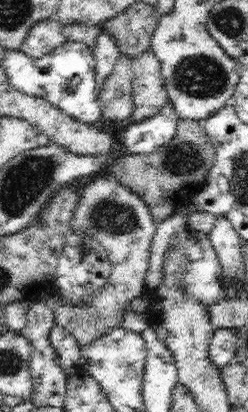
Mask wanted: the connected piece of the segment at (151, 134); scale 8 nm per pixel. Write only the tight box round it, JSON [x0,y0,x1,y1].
[125,100,181,152]

